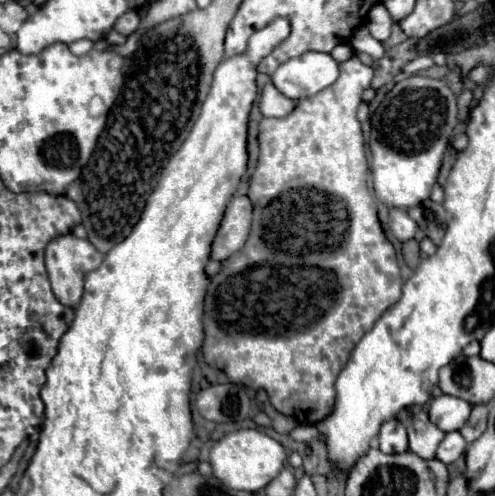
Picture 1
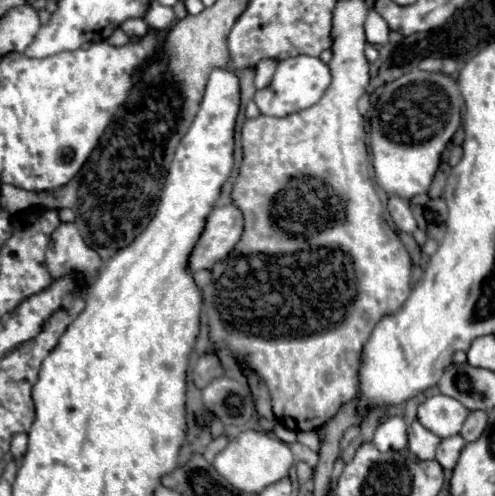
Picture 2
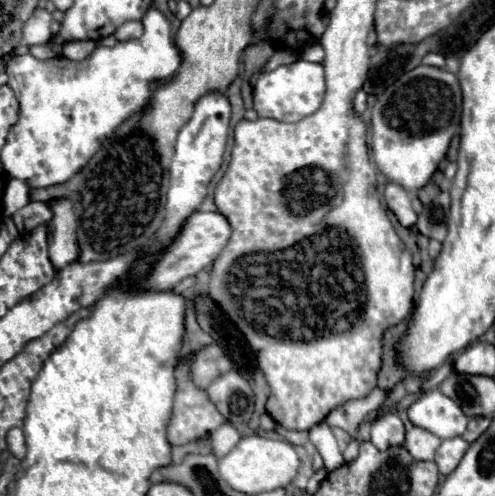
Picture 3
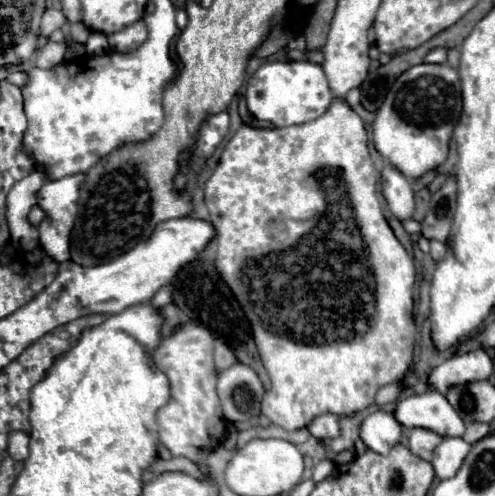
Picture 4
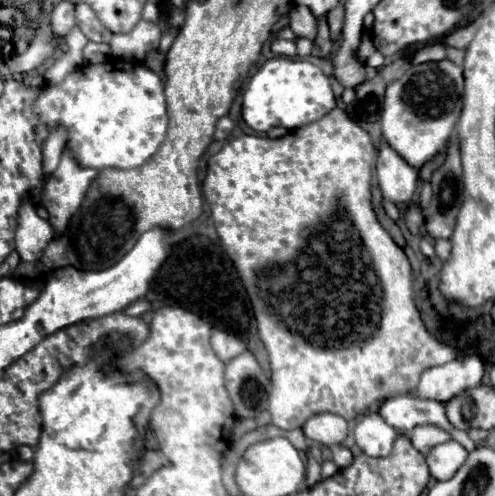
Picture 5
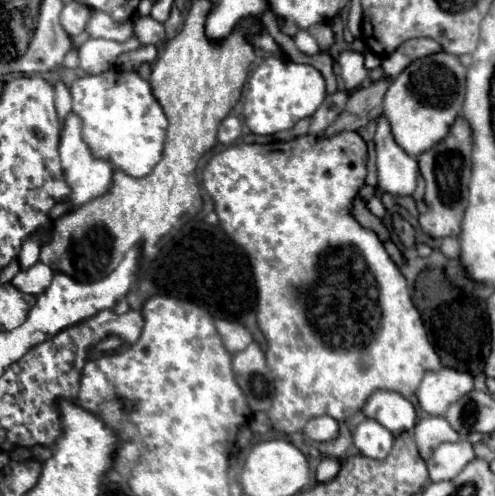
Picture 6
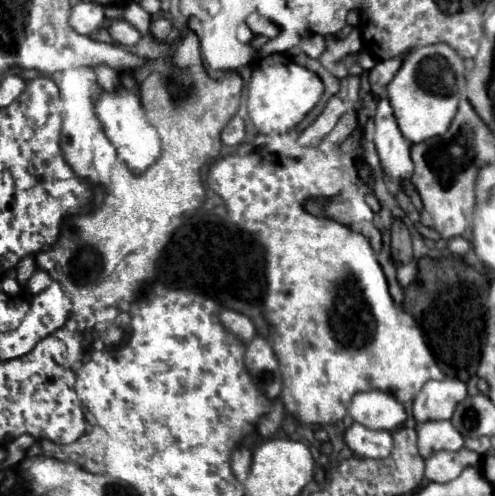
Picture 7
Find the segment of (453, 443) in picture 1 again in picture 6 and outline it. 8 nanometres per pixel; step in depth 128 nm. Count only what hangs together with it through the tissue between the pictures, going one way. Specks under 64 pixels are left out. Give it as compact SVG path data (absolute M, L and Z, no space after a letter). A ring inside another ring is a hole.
M456 442L456 444L440 444L434 454L426 460L430 480L454 480L462 468L476 458L470 442Z

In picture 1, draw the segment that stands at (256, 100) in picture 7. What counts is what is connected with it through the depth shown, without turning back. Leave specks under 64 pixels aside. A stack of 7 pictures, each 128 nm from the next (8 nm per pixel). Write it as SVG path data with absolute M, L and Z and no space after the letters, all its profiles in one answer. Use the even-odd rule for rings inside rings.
M306 52L300 58L292 58L292 60L284 62L284 64L280 64L280 68L272 76L272 82L274 82L274 86L286 98L300 100L304 96L314 96L320 90L328 88L330 84L336 82L336 78L338 78L338 62L332 60L330 54L324 54L324 52Z

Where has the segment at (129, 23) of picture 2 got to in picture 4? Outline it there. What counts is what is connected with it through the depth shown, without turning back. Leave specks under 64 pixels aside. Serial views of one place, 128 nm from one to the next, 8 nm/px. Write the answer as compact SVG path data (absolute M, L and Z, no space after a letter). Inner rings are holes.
M140 20L120 32L110 34L108 42L110 42L110 48L116 52L130 52L130 50L136 50L142 42L146 42L146 38L148 38L148 26L144 20Z

